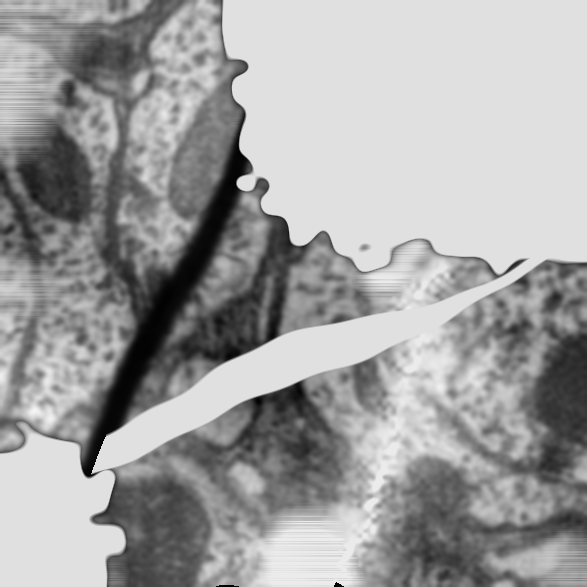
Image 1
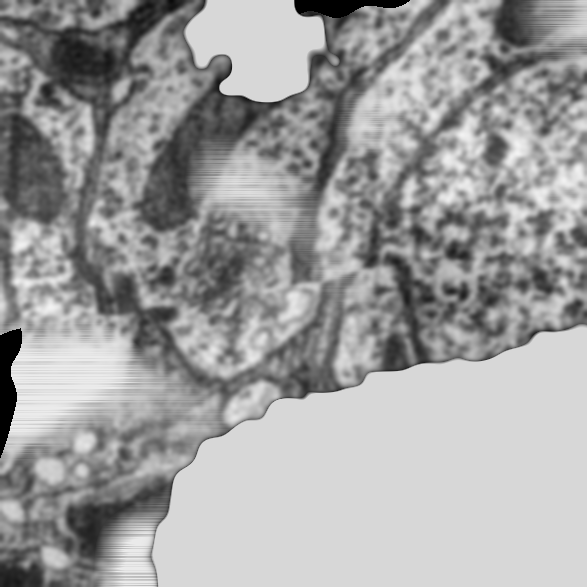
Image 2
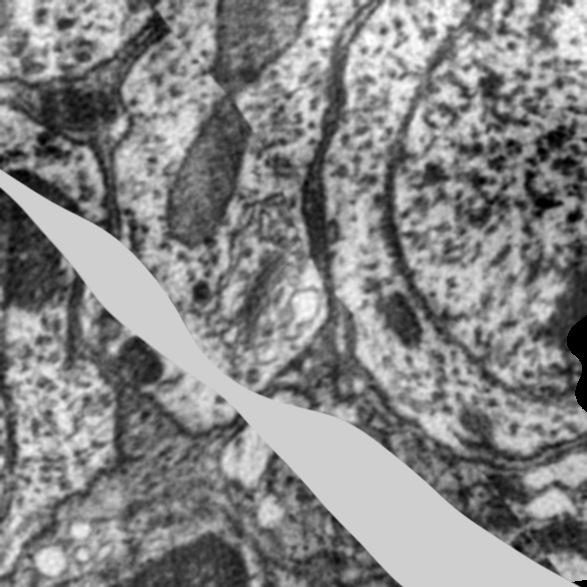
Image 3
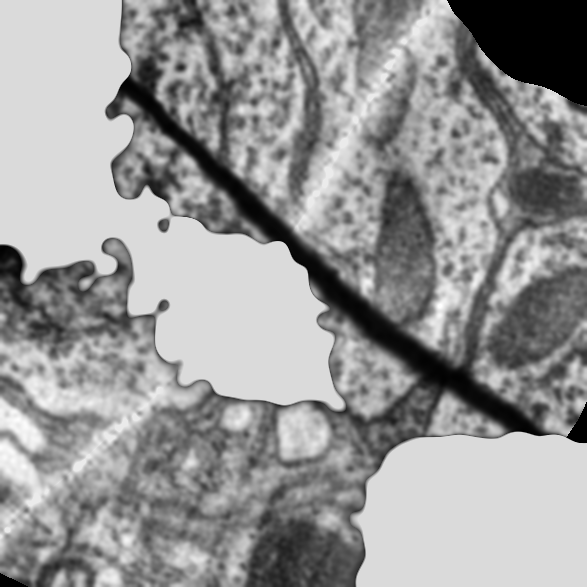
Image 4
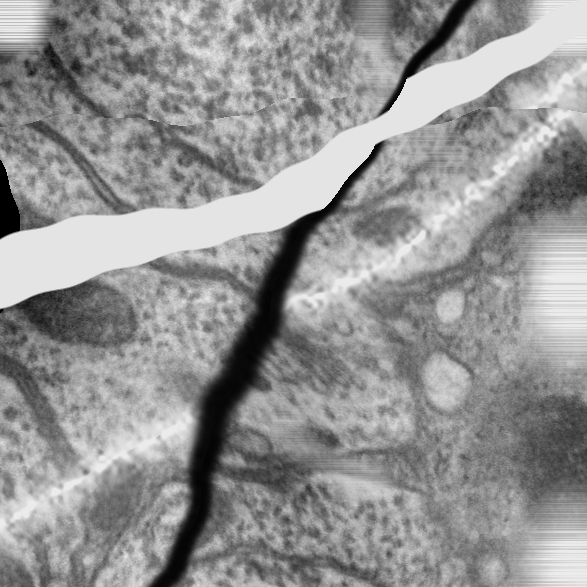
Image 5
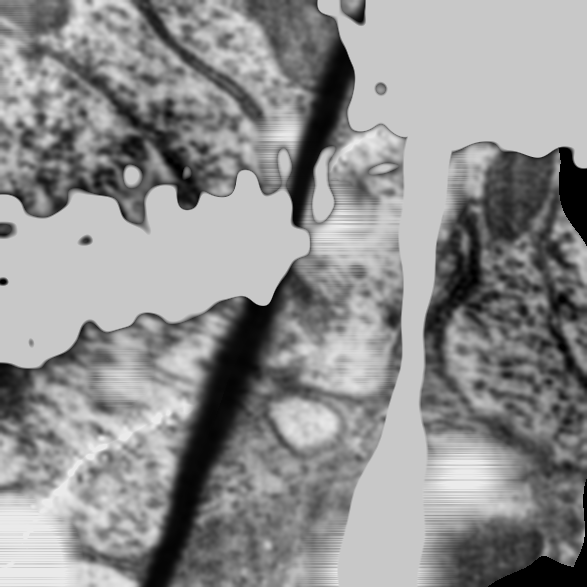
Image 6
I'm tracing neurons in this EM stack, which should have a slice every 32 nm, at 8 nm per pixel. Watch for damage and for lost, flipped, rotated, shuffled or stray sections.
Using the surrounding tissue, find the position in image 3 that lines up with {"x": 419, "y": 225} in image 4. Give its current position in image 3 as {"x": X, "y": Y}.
{"x": 198, "y": 159}

